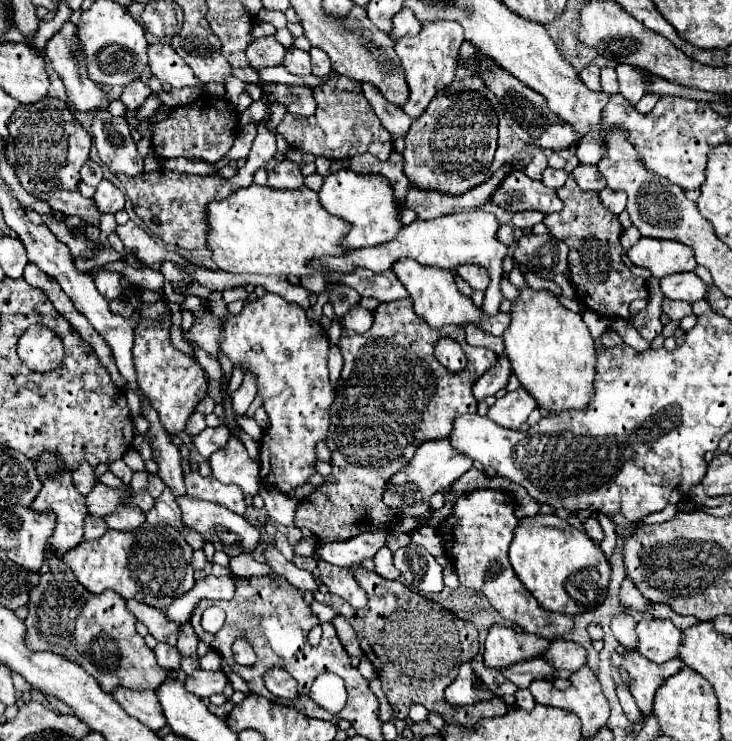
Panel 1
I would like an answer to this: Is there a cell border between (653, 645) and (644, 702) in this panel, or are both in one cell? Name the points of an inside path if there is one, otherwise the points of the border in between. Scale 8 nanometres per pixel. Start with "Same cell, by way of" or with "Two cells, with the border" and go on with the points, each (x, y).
Two cells, with the border (638, 651), (640, 654), (642, 654), (642, 656), (645, 656), (648, 660), (651, 660), (656, 664), (665, 664), (667, 661), (675, 660), (679, 657)

